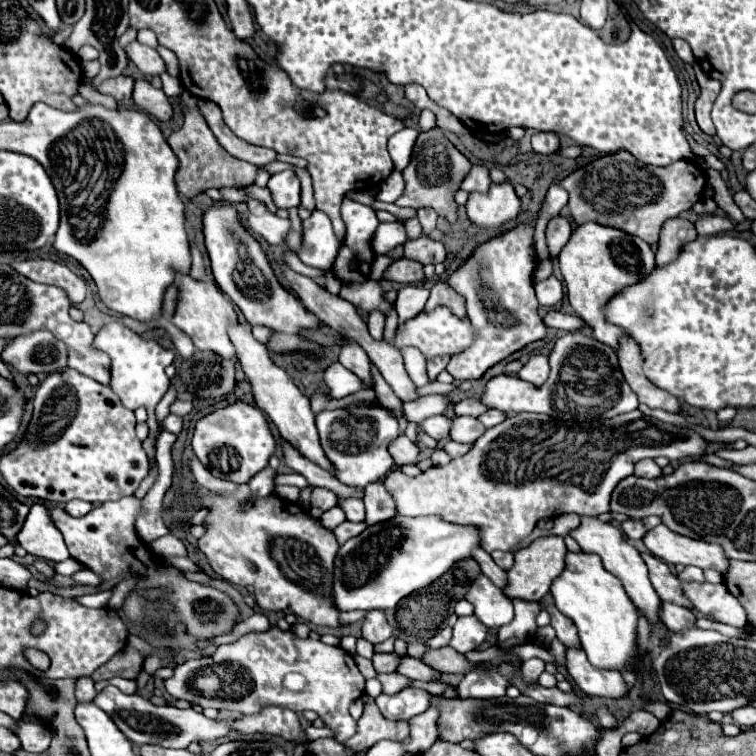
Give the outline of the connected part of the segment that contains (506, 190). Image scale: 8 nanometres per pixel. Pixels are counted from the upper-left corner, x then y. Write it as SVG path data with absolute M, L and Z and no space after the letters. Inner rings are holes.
M507 181L503 185L495 185L487 191L487 195L473 193L467 201L467 215L473 225L479 229L493 229L513 221L521 211L521 199L515 195L513 185Z

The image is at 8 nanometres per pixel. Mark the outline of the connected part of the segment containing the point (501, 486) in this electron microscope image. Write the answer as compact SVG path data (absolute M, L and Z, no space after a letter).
M639 409L631 411L631 413L625 413L625 415L617 415L613 419L595 419L595 421L585 421L585 423L571 423L571 421L561 421L561 419L553 419L549 415L541 415L541 413L517 413L515 417L507 417L503 423L487 429L473 445L473 449L469 453L465 453L463 457L457 457L453 459L451 463L443 465L443 467L429 467L427 471L419 473L417 477L409 477L405 475L403 471L399 469L393 469L385 479L383 479L383 485L387 487L387 491L391 493L391 497L395 499L395 505L397 505L397 513L399 515L409 515L409 517L419 517L419 515L441 515L445 521L451 521L451 523L461 523L461 525L475 525L475 527L481 527L481 545L487 553L493 553L497 549L501 551L513 551L523 539L527 539L531 535L531 531L535 529L535 523L541 519L541 517L557 517L557 515L563 515L563 513L577 513L577 515L601 515L601 513L609 513L609 499L611 499L611 491L615 489L617 481L619 479L625 479L629 473L633 473L633 463L637 463L639 459L655 459L655 457L667 457L671 461L677 461L677 459L683 459L683 457L689 457L689 455L701 455L707 447L707 441L697 435L695 431L691 429L681 429L681 427L675 427L675 425L669 425L669 423L661 423L653 417L647 417L643 415Z

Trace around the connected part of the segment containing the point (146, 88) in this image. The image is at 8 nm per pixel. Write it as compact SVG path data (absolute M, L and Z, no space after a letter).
M147 79L135 81L133 101L141 111L145 111L147 115L151 115L153 119L157 119L161 123L173 119L173 107L171 107L167 95L161 89L155 89Z

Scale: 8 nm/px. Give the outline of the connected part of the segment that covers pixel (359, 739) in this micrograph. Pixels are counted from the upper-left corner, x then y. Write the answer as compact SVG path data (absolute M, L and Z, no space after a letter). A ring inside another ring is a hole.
M375 701L365 705L365 711L357 725L359 725L357 733L349 739L349 743L345 743L347 747L355 749L355 753L359 753L361 749L373 747L381 739L391 739L391 741L409 739L409 723L385 719Z

